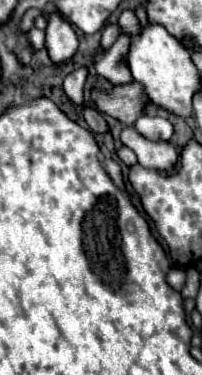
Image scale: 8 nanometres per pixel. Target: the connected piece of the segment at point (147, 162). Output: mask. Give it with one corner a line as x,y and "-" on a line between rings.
126,127
120,133
120,141
138,155
138,163
146,169
172,171
178,163
178,151
166,141
148,141
134,127

